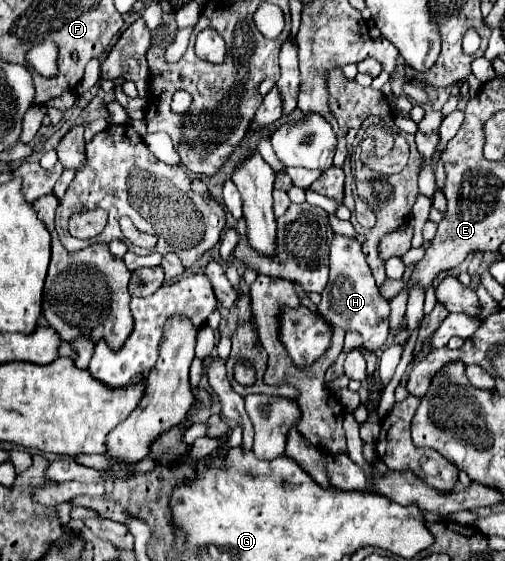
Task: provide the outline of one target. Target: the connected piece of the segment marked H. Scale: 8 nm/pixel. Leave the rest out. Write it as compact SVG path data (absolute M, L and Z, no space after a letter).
M333 235L331 241L331 273L329 283L321 293L319 315L345 331L355 329L363 337L363 347L369 351L377 351L385 345L389 337L389 303L379 295L379 289L373 281L371 269L361 251L361 243L353 237Z

